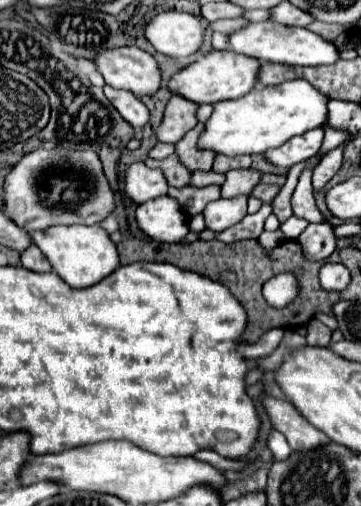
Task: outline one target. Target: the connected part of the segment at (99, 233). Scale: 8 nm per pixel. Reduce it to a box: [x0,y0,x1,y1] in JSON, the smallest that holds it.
[29,225,119,289]

